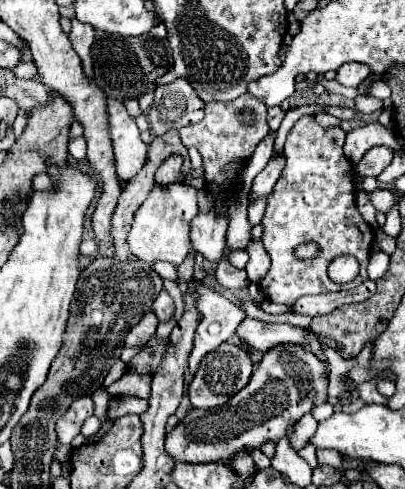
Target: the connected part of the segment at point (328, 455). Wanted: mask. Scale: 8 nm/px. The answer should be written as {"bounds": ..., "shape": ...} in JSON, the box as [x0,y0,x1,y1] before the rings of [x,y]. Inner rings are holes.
{"bounds":[317,450,343,468],"shape":[[[317,450],[317,460],[321,466],[333,466],[341,468],[343,458],[337,454],[337,450]]]}

